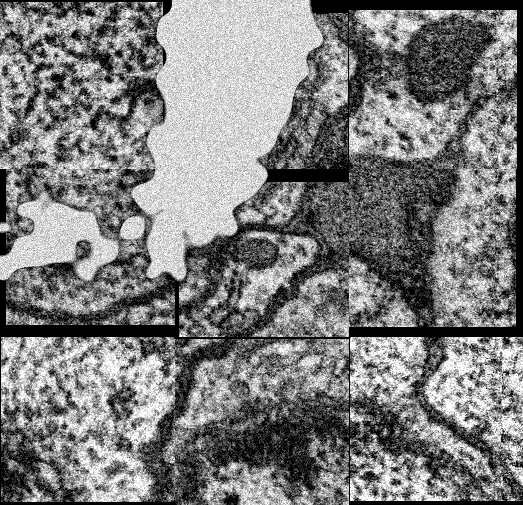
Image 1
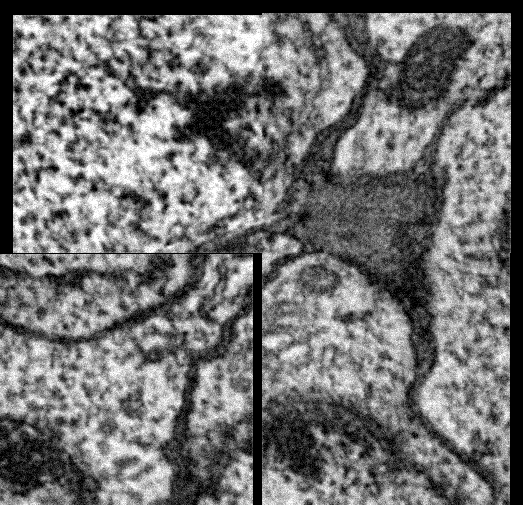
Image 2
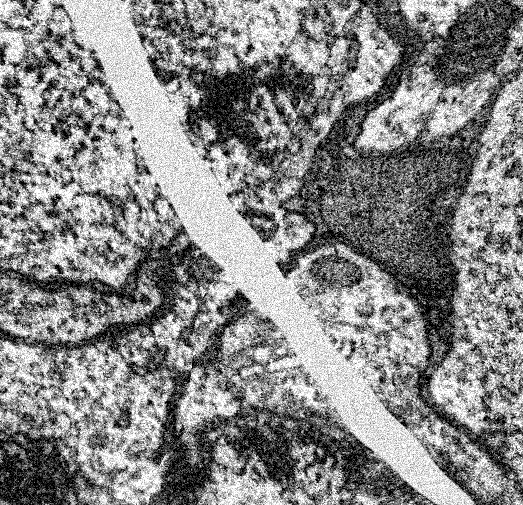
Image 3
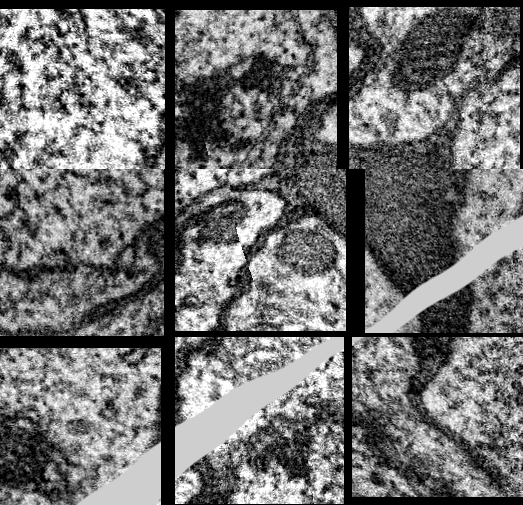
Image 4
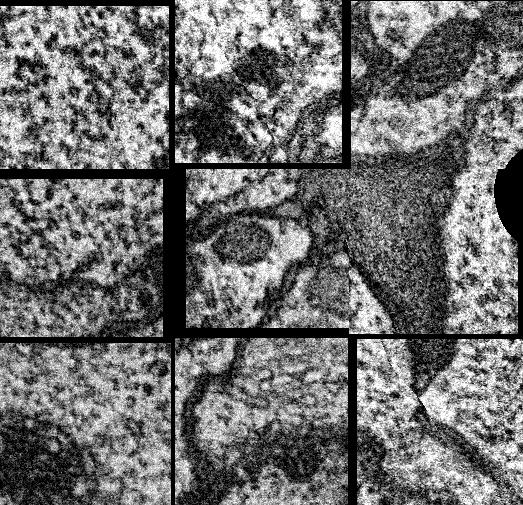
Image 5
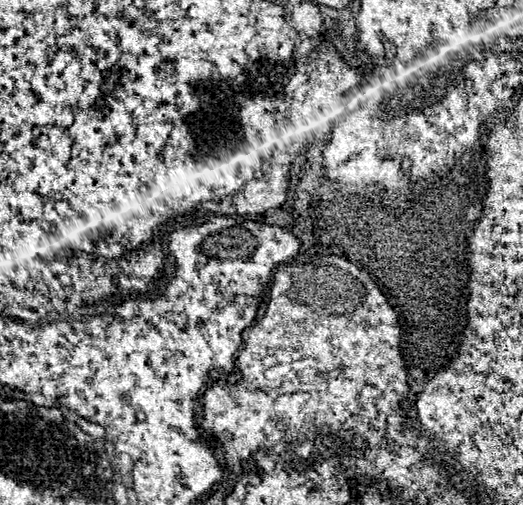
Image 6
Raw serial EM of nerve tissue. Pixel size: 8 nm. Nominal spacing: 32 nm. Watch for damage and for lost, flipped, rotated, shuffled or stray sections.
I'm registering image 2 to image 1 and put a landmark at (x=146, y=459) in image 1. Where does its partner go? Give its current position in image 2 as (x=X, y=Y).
(x=160, y=455)

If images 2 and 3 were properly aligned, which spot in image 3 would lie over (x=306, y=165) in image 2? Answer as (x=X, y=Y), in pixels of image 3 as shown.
(x=333, y=139)

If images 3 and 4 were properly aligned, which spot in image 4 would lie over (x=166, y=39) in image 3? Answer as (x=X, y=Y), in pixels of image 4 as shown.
(x=140, y=55)

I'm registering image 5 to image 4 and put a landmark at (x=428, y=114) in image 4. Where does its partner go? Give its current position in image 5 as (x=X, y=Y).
(x=439, y=117)

